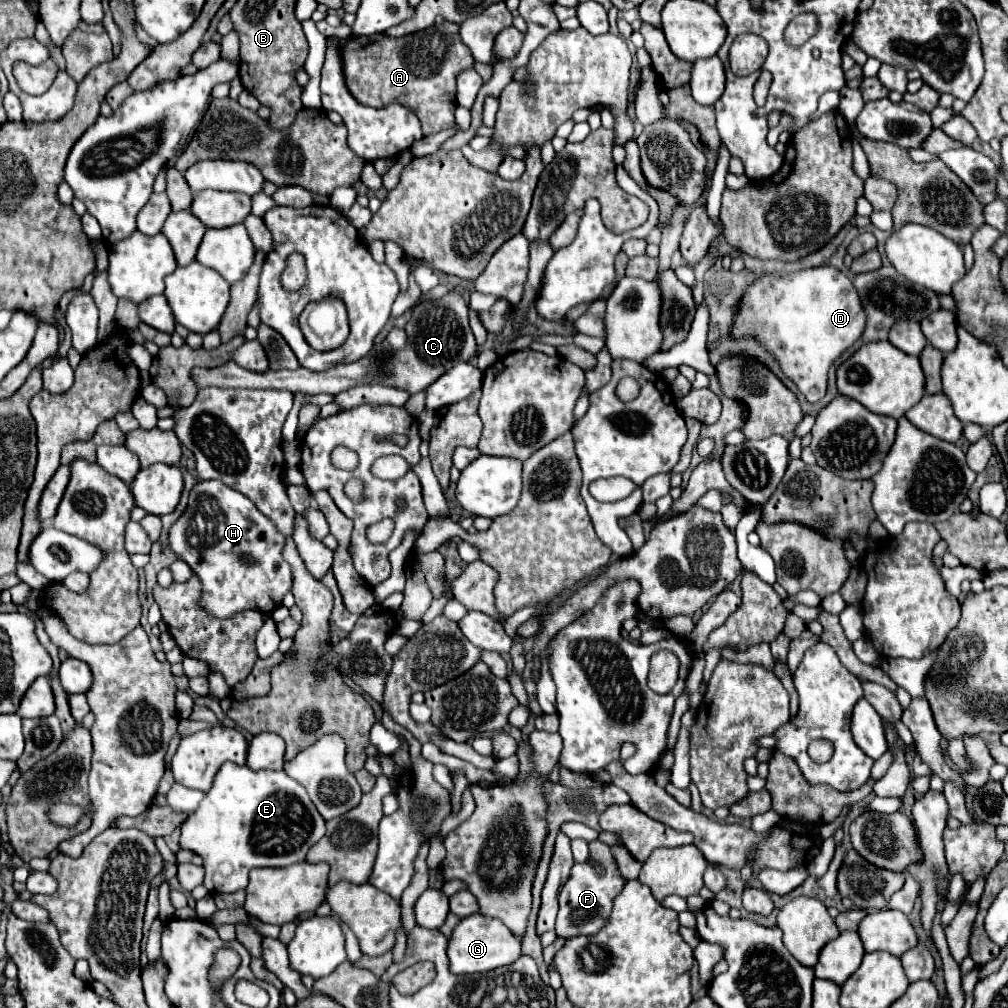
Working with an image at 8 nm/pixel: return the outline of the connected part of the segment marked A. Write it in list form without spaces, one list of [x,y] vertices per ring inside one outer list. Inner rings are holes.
[[[450,22],[434,24],[428,30],[402,38],[390,38],[386,34],[366,38],[352,36],[344,42],[342,58],[346,66],[346,86],[360,104],[382,108],[394,100],[406,102],[406,106],[416,110],[424,134],[454,128],[456,76],[474,64],[468,46],[462,46],[458,38],[458,24]]]

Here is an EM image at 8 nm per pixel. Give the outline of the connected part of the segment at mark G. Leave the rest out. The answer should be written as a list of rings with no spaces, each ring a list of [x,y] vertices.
[[[470,914],[454,928],[452,938],[448,942],[448,958],[450,970],[454,974],[474,974],[474,972],[490,972],[500,966],[514,964],[520,958],[520,940],[510,934],[510,930],[498,920],[482,914]]]

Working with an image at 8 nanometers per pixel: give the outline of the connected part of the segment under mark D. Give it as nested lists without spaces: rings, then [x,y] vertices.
[[[822,266],[798,270],[784,278],[758,278],[742,298],[732,334],[756,334],[776,354],[782,370],[800,392],[810,402],[818,402],[826,394],[830,366],[864,334],[864,328],[866,312],[850,278],[834,266]]]

